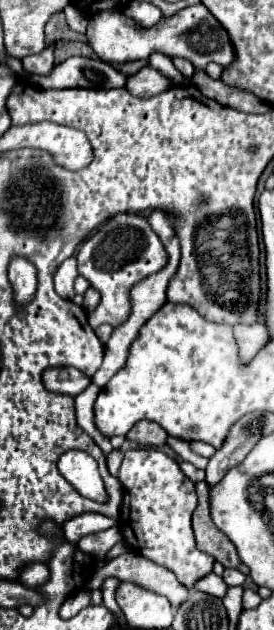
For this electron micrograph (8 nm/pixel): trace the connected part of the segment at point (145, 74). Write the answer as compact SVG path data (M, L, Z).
M144 66L134 76L128 76L126 90L130 94L134 94L134 96L148 98L148 96L154 96L158 92L164 92L166 88L172 88L172 86L174 86L174 82L170 78L166 78L164 74L160 74L152 66Z

